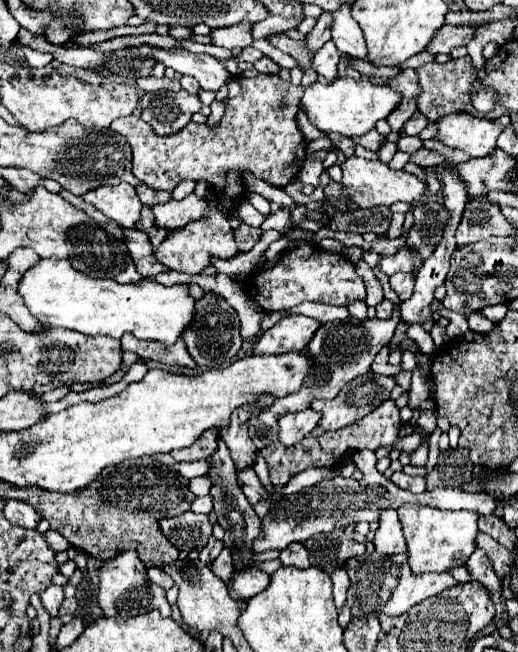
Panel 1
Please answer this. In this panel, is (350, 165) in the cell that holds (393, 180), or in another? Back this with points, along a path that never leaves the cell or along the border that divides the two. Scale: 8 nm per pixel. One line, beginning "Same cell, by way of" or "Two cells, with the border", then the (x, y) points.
Same cell, by way of (370, 179)

